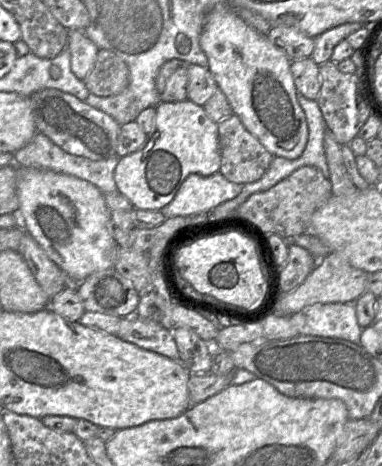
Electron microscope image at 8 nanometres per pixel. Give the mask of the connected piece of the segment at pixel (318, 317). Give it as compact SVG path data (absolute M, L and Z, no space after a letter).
M355 302L316 303L300 312L305 316L300 335L340 338L360 344L363 328L357 322Z

